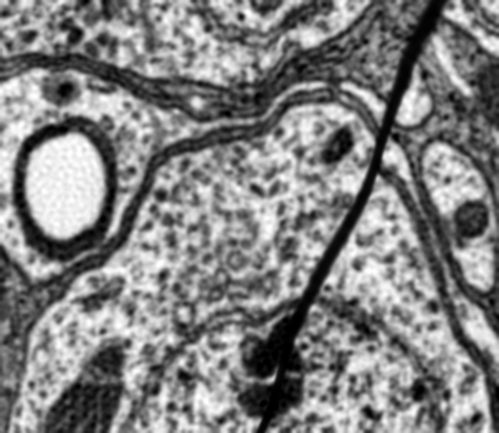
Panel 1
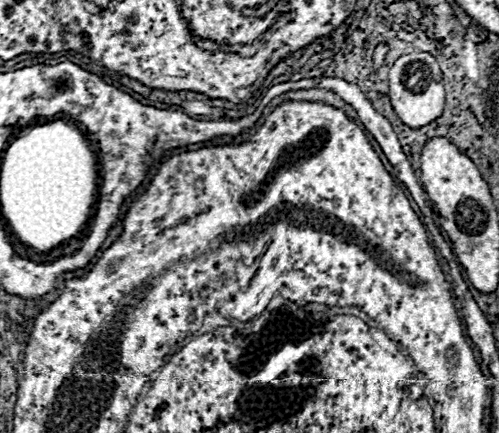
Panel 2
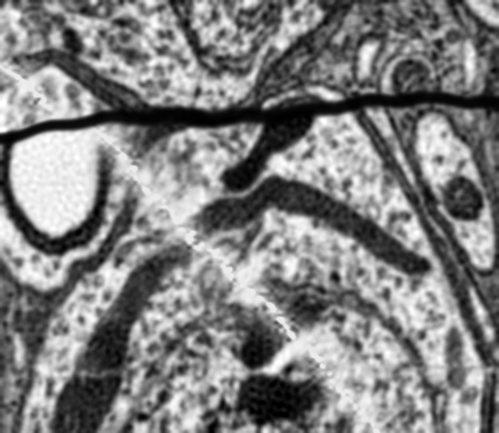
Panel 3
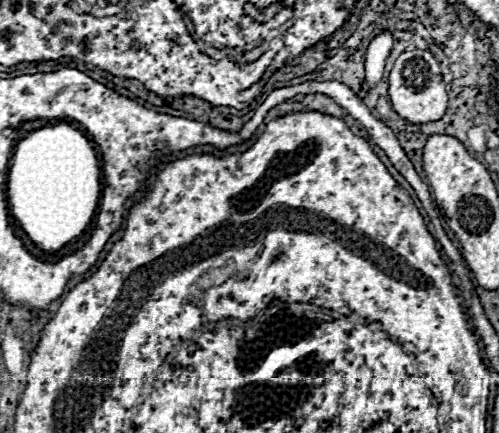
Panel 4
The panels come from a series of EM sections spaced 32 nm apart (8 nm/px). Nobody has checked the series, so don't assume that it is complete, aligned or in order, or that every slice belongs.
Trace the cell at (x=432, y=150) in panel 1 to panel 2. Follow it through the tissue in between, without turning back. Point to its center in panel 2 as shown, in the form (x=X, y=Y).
(x=466, y=211)

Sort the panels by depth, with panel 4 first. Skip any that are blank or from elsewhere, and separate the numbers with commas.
4, 3, 2, 1

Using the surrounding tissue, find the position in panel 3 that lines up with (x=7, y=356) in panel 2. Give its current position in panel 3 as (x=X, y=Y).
(x=12, y=360)

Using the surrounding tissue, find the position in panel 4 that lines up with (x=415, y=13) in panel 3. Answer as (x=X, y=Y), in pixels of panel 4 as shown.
(x=416, y=13)

